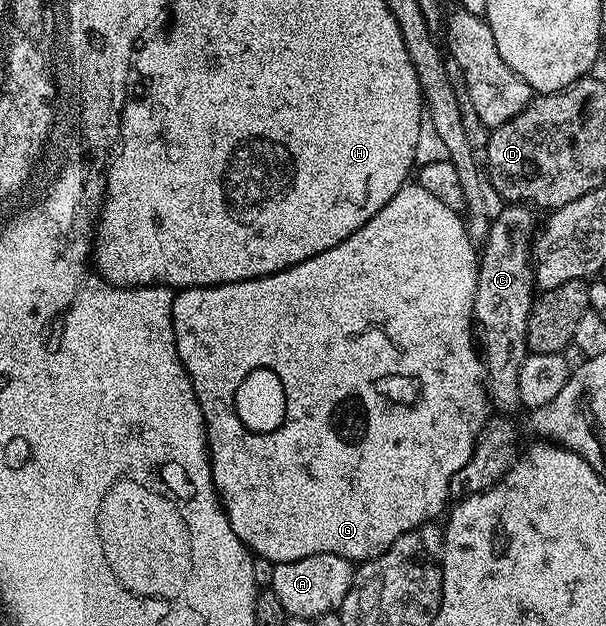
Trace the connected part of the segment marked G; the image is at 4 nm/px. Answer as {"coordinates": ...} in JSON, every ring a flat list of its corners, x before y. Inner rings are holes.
{"coordinates":[[407,182,372,219,364,222,364,226,360,226,360,230,356,230,356,234,352,234,348,238,344,238,344,242,332,246,332,250,324,250,324,254,316,254,296,266,260,278,204,286,203,288,183,288,175,295,174,304,170,307,174,341,180,362,190,375,190,381,202,411,202,421,206,423,206,446,210,454,210,473,214,479,214,491,218,493,218,499,221,500,222,506,226,510,226,517,236,534,236,538,240,538,240,542,244,542,254,556,268,558,273,565,296,562,300,558,308,558,312,554,336,554,351,562,374,560,378,556,383,556,392,546,392,542,396,542,396,538,400,538,400,534,408,534,408,530,416,530,422,524,437,521,439,519,437,516,441,517,447,511,446,499,450,496,450,483,455,483,458,471,468,462,468,458,472,458,474,448,478,445,478,438,487,427,488,417,491,415,491,413,489,414,490,408,492,409,492,401,486,391,486,368,482,365,474,326,474,299,476,298,479,259,479,249,466,232,465,219,455,209,444,206,444,202,440,202,440,198,428,194,428,190,424,190,417,182]]}

